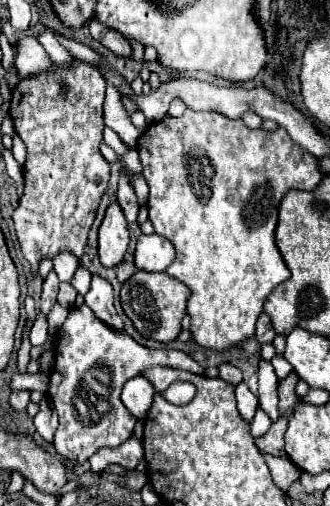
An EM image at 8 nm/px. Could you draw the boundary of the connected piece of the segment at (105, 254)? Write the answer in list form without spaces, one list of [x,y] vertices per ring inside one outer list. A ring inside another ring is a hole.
[[[117,201],[107,207],[105,219],[99,227],[99,259],[105,267],[115,267],[121,263],[129,245],[127,221],[121,213]]]

